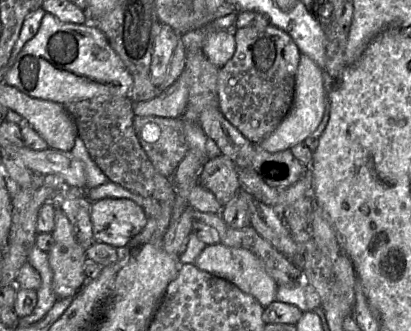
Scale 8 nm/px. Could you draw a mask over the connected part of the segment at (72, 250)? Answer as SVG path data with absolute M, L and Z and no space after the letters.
M59 208L56 210L55 227L51 235L53 238L53 247L48 253L48 261L53 272L53 291L57 299L74 298L87 283L84 272L87 261L87 250L77 242L71 223Z

